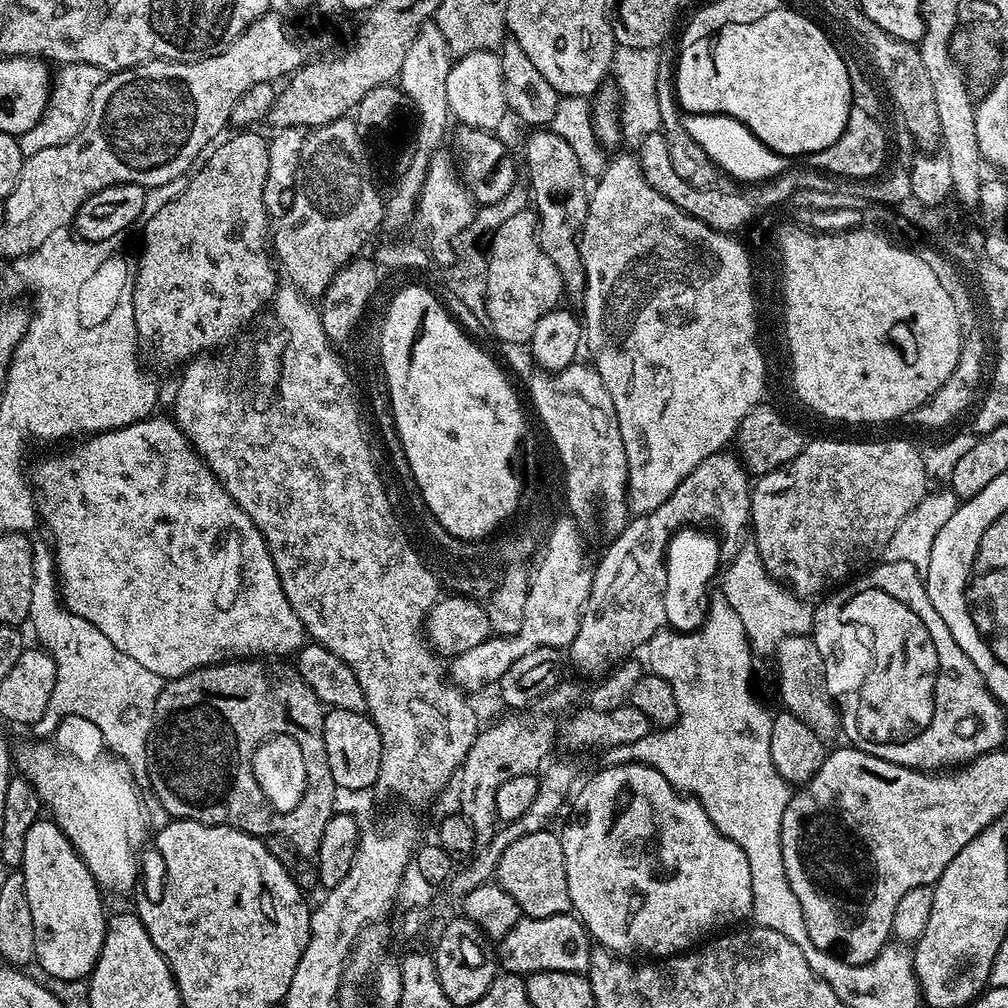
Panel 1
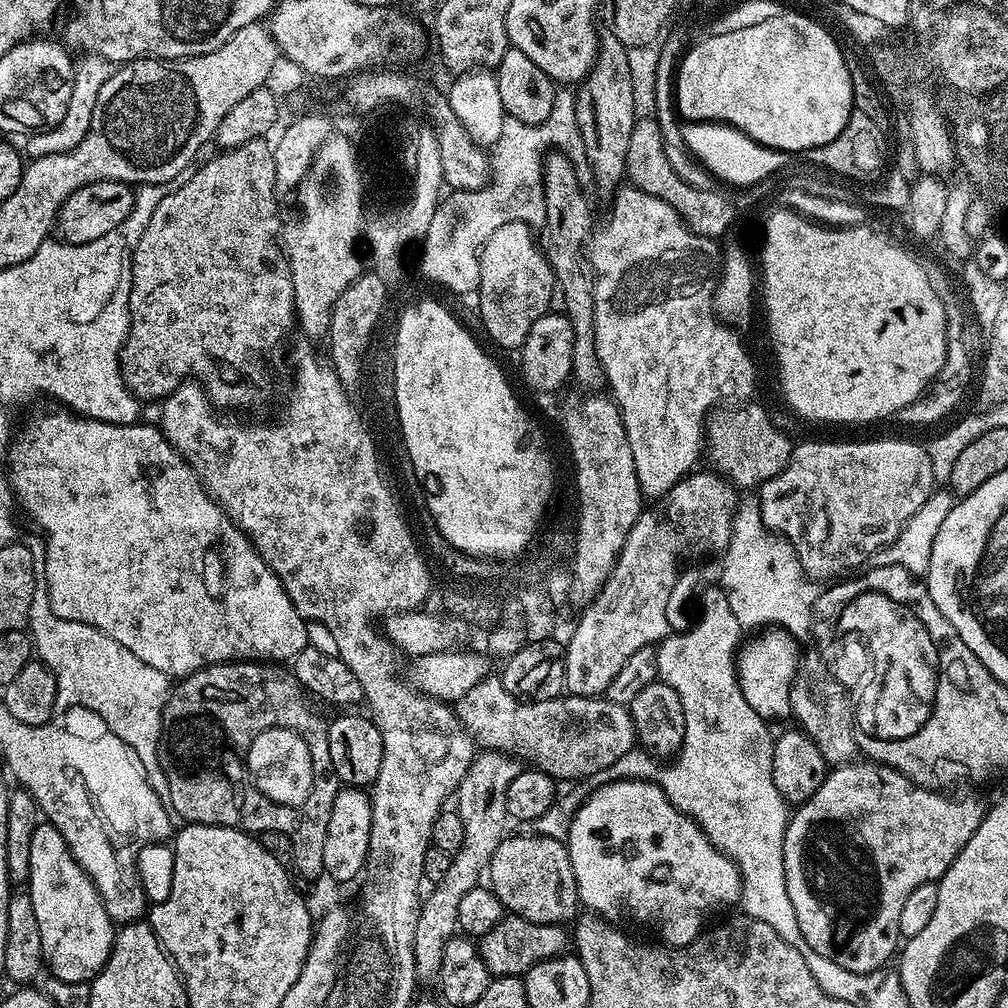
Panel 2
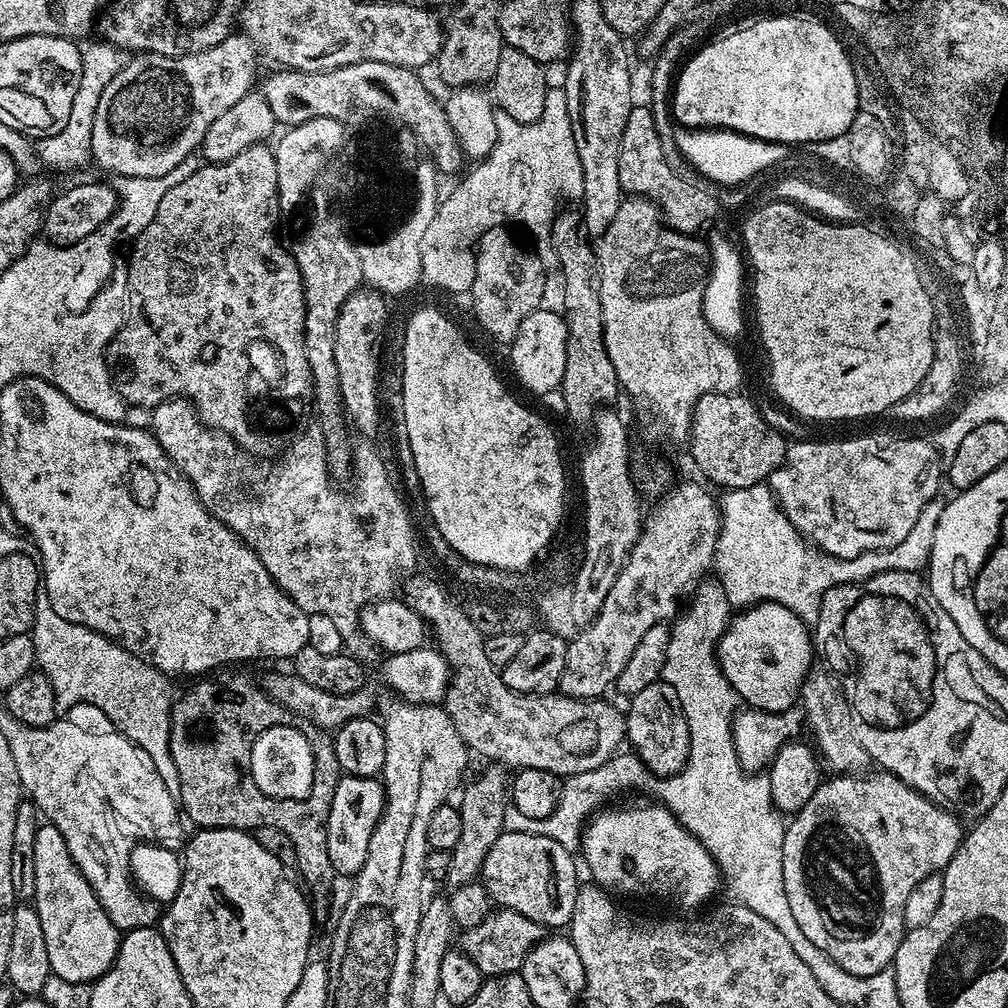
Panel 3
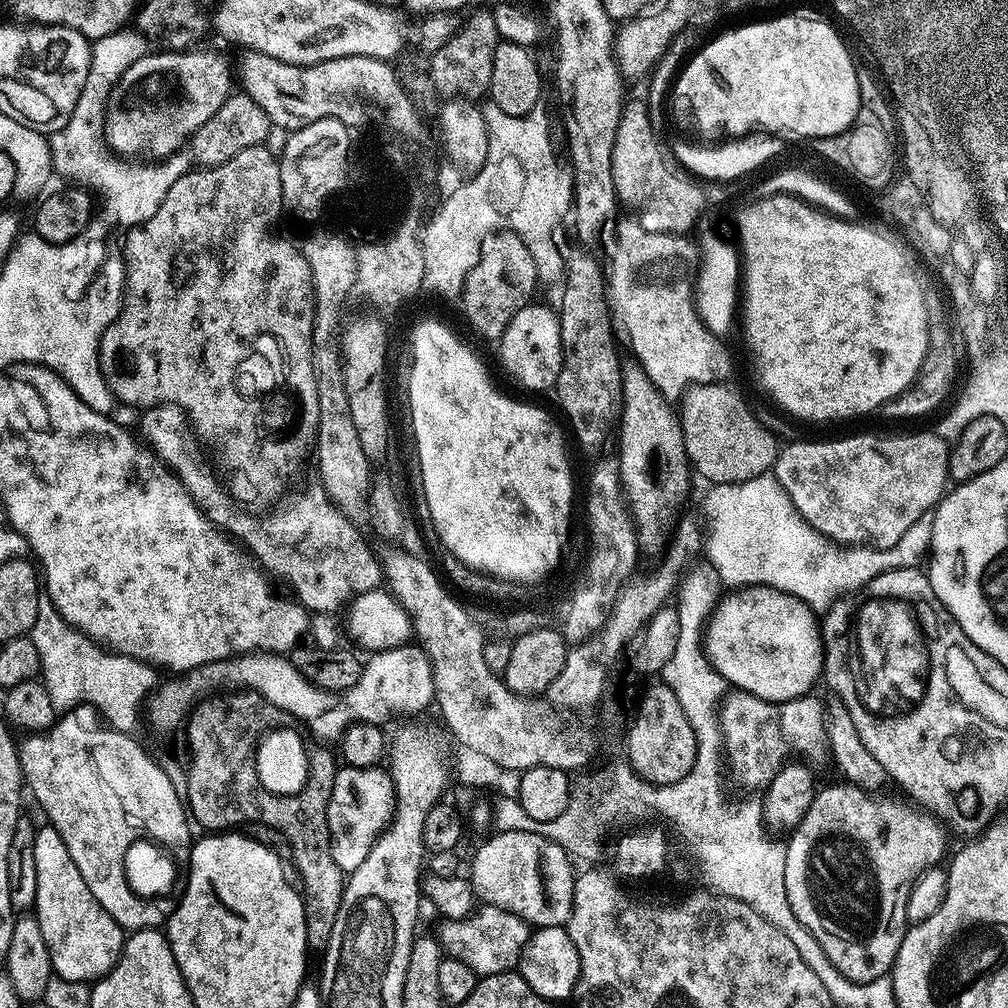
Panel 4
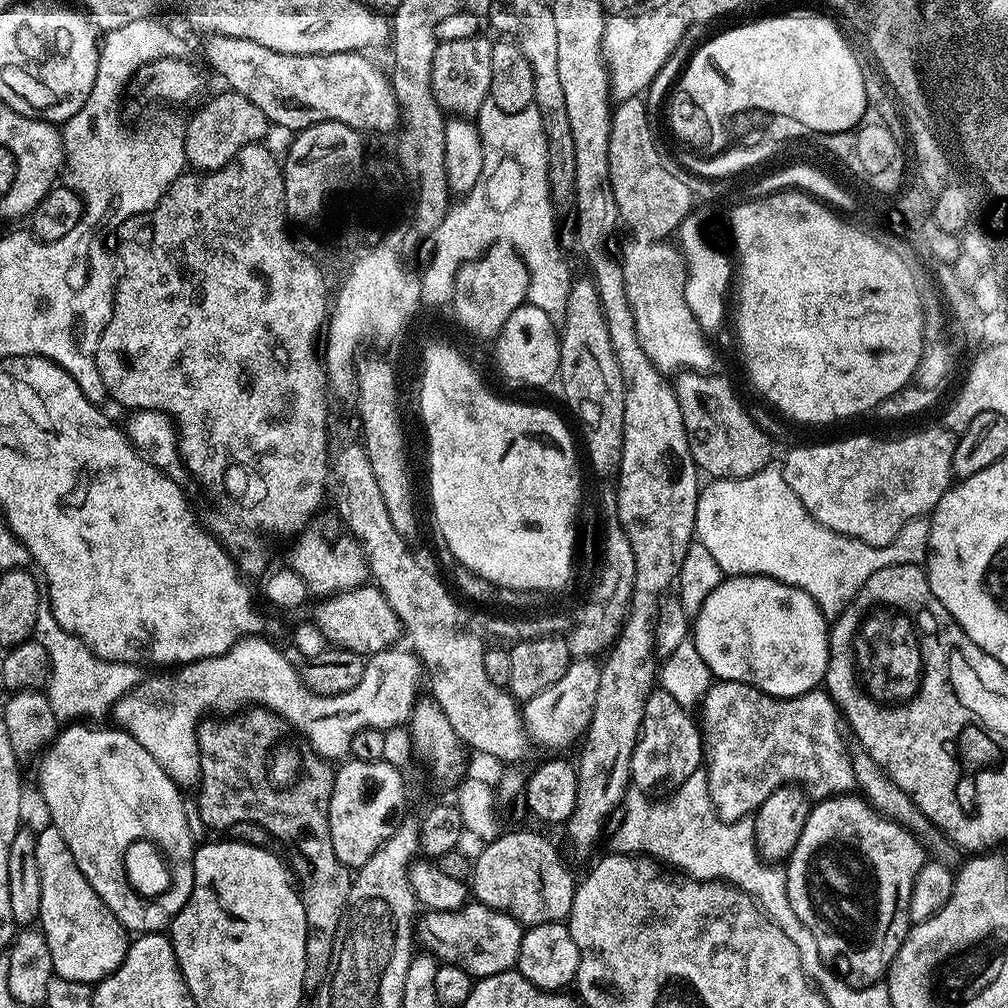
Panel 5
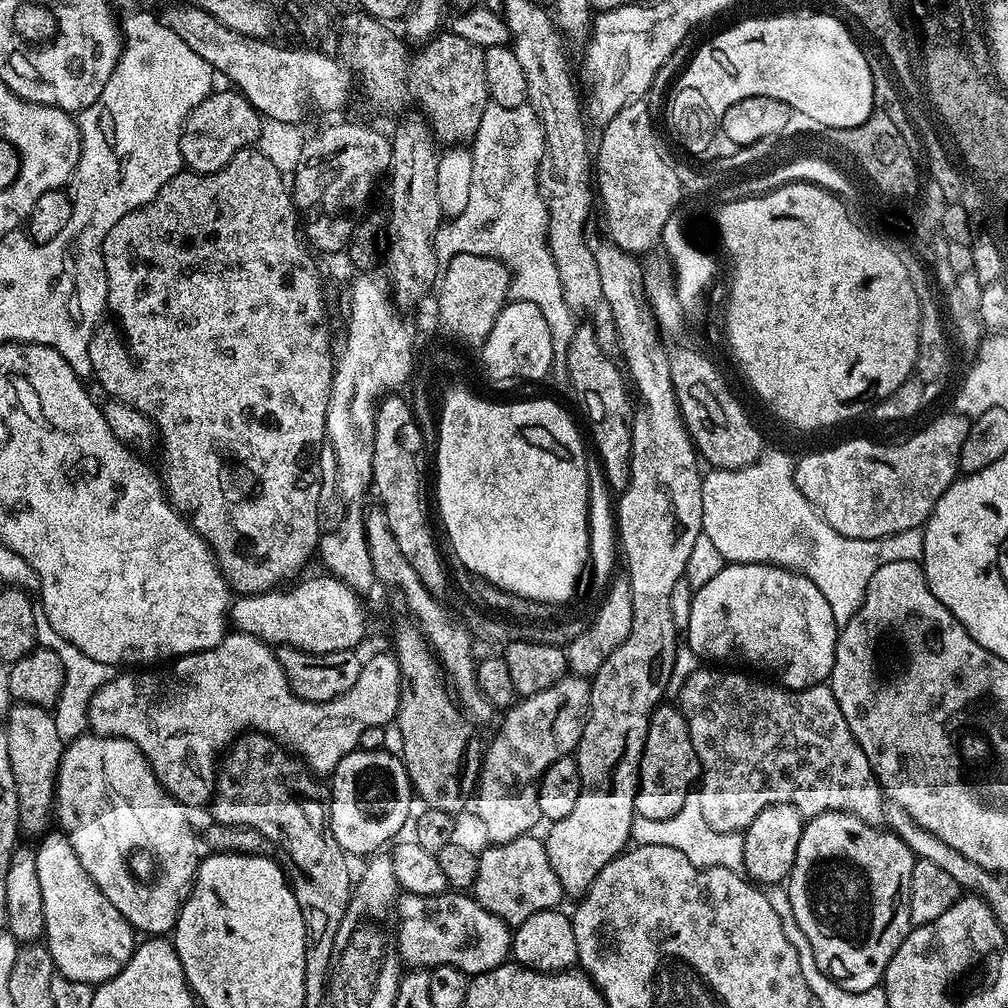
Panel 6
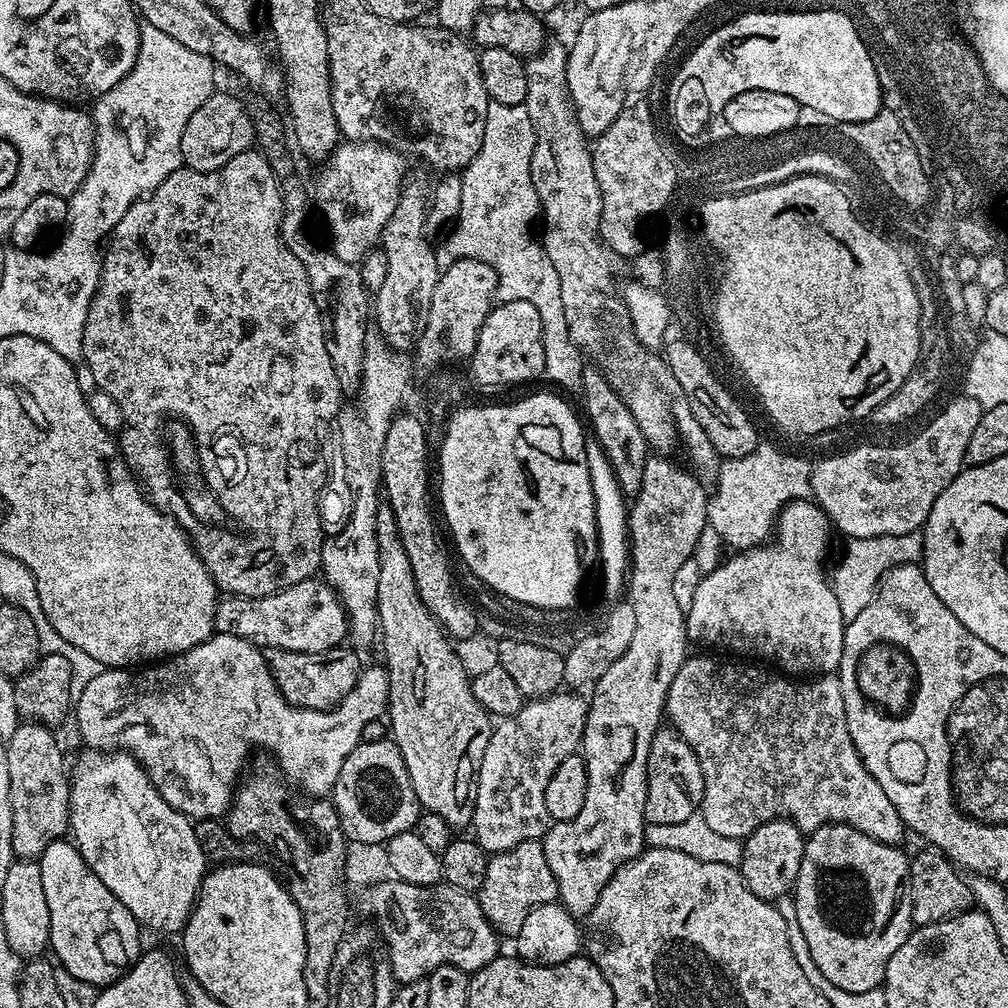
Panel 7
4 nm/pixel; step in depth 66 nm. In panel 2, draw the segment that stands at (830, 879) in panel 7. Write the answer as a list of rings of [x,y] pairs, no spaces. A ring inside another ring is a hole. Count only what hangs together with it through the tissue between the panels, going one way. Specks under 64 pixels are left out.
[[[849,762],[833,767],[825,776],[822,786],[812,797],[802,805],[799,805],[791,813],[784,839],[784,869],[786,870],[786,890],[790,894],[790,906],[794,906],[794,914],[798,918],[798,930],[802,930],[802,938],[810,942],[810,947],[818,950],[818,954],[826,954],[838,966],[842,966],[851,972],[873,972],[885,967],[888,960],[897,955],[898,945],[901,943],[900,927],[898,926],[898,914],[902,914],[902,905],[906,898],[918,886],[939,881],[946,874],[946,870],[954,862],[954,858],[970,842],[974,830],[982,822],[986,811],[986,804],[980,800],[951,800],[951,795],[941,794],[939,791],[918,786],[914,781],[885,764],[875,762]]]

